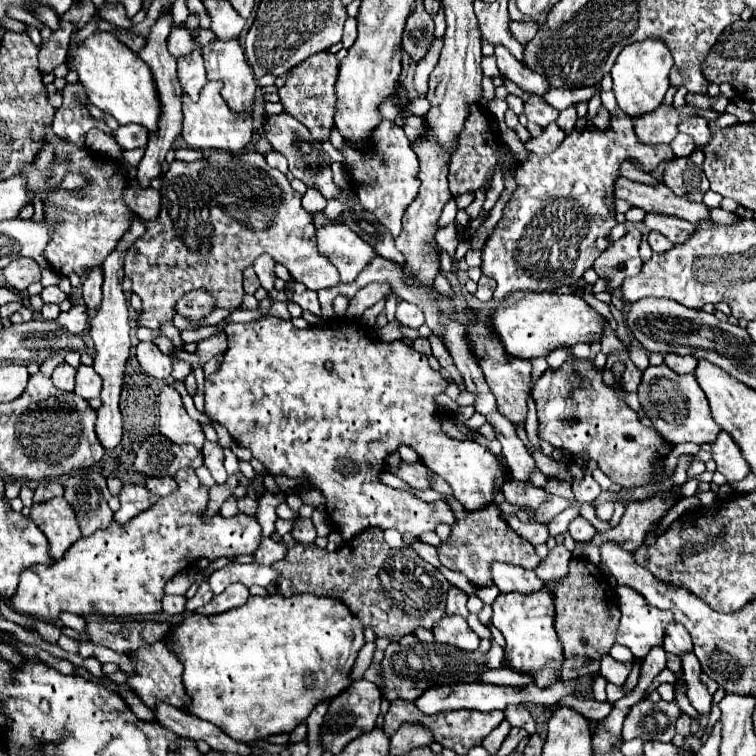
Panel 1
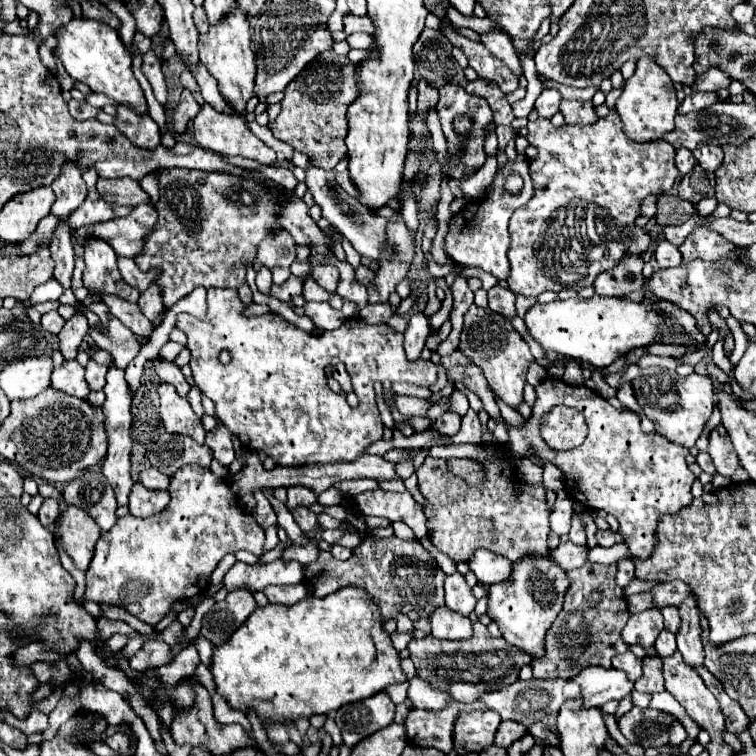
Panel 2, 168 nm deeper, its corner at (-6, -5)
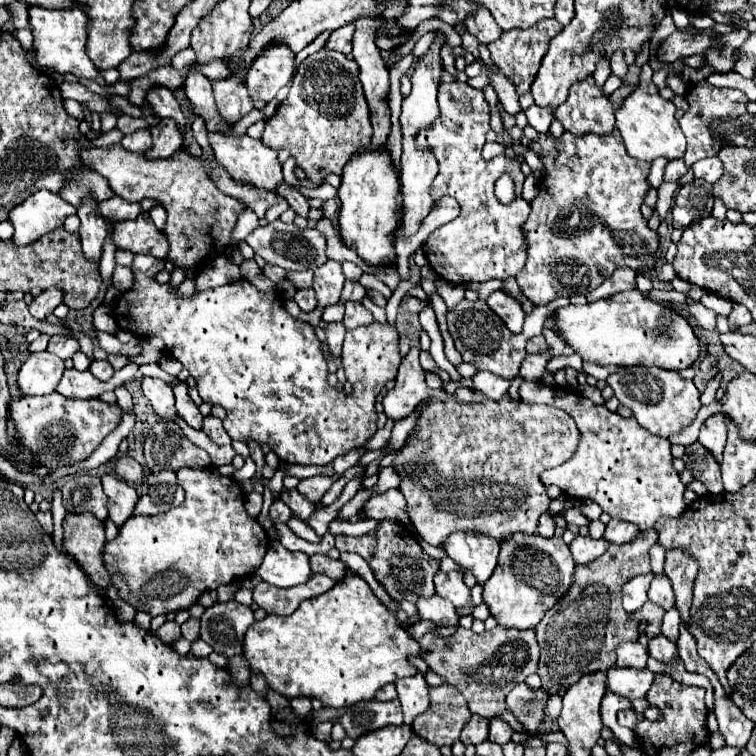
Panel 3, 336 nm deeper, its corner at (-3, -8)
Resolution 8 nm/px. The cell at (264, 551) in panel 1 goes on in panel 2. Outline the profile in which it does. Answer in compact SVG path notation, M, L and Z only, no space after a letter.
M310 541L308 545L290 545L290 547L284 551L282 557L286 557L288 561L294 559L294 561L298 561L298 563L302 563L302 565L308 565L308 563L312 563L312 561L318 559L318 553L320 553L320 549L318 549L316 541Z

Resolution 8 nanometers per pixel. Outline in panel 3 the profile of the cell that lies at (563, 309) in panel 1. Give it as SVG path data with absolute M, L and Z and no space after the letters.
M639 290L621 292L585 306L569 304L553 314L557 332L583 360L599 366L659 366L667 370L689 368L701 354L699 340L683 316L645 298Z

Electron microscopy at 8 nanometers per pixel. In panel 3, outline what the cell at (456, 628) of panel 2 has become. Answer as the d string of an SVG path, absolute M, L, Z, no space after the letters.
M433 596L429 600L417 600L417 610L423 620L433 622L441 628L457 628L459 626L459 614L455 606L451 606L449 600L443 600L441 596Z

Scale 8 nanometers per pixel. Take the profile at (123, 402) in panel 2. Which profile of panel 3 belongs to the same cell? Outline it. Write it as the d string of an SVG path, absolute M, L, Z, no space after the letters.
M113 472L103 474L101 482L105 488L105 494L109 496L109 518L117 526L121 526L133 514L135 500L139 496L133 486L129 486L125 480L119 480Z

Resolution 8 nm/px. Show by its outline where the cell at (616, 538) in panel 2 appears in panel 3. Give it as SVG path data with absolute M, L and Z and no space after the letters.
M611 520L605 528L605 534L603 534L603 538L609 544L627 544L635 536L637 536L637 528L629 522L623 522L623 520Z

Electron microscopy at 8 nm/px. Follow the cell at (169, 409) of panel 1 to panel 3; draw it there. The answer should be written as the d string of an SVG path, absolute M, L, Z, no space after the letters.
M143 378L141 386L143 386L143 394L149 398L153 410L161 418L165 418L165 420L179 420L181 418L175 412L175 396L173 396L173 390L167 382L163 382L159 378Z

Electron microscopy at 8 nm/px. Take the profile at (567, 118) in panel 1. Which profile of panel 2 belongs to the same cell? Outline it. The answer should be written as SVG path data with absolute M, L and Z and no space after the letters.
M562 99L560 101L560 113L564 115L566 123L572 125L588 125L588 123L596 123L598 115L594 111L594 103L592 101L576 101L576 99Z

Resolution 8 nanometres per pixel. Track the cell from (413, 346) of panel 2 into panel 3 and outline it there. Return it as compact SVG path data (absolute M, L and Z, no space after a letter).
M413 346L407 356L401 360L399 374L395 378L395 388L389 390L383 398L385 414L393 420L401 420L413 412L413 408L423 400L432 397L435 400L445 401L453 395L443 389L433 390L425 384L425 372L419 364L419 348Z

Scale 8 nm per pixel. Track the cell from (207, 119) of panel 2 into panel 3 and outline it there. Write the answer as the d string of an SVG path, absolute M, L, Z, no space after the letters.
M209 132L207 134L209 144L215 152L217 162L239 182L249 182L255 184L257 188L265 190L275 190L275 186L283 180L281 174L281 164L277 162L277 152L263 146L261 140L255 140L251 136L235 136L235 134L221 134L221 132Z

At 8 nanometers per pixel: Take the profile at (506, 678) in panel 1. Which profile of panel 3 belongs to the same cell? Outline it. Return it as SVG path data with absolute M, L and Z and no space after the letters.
M649 528L647 532L637 534L637 538L629 544L613 544L603 556L593 560L591 564L575 568L571 588L535 628L541 648L537 674L541 676L543 688L547 688L549 692L559 692L575 684L585 674L609 670L611 666L615 666L615 648L619 648L619 644L623 642L637 642L639 632L635 630L635 626L639 618L653 618L653 622L657 620L653 636L659 634L659 624L665 614L663 608L657 608L655 604L645 604L645 608L631 616L621 606L621 586L637 574L651 572L649 548L657 542L655 536L655 530Z

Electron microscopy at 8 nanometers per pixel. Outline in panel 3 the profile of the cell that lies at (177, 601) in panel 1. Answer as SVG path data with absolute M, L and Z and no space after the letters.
M189 618L187 622L181 624L181 632L183 632L183 638L187 638L189 642L197 640L199 638L199 620L197 618Z

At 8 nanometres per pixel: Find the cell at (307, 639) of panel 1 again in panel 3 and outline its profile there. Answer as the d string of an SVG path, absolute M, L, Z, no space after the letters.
M359 576L343 578L323 596L305 600L291 616L281 618L271 614L253 622L243 642L243 658L249 662L249 670L261 674L269 690L279 692L287 700L299 696L317 698L323 706L331 708L345 708L361 700L373 700L377 690L385 684L395 684L395 680L401 680L403 676L417 674L417 668L407 660L409 654L417 656L417 652L419 644L405 634L397 618L377 600L369 584Z

